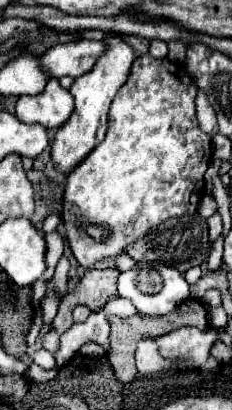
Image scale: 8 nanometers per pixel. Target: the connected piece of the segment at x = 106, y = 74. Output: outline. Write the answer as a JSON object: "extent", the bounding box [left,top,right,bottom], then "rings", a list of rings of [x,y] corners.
{"extent":[51,36,135,176],"rings":[[[107,36],[105,42],[107,42],[107,52],[99,58],[95,68],[79,78],[75,78],[75,82],[69,90],[75,98],[75,112],[69,118],[69,122],[63,124],[55,132],[55,138],[51,144],[51,162],[53,162],[55,170],[61,172],[63,176],[67,176],[81,160],[85,160],[89,156],[89,152],[105,138],[109,106],[111,106],[115,94],[119,92],[119,88],[125,84],[131,64],[135,60],[133,48],[129,44],[125,44],[119,36]]]}

